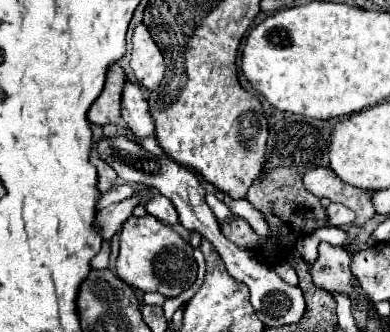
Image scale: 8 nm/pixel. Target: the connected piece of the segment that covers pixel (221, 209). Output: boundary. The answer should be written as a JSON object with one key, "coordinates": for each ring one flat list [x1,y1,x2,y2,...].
{"coordinates":[[207,193,207,205,211,207,211,211,215,213,217,219,227,219,227,217,233,217,233,213,229,211,229,207,225,203,221,203,213,193]]}

